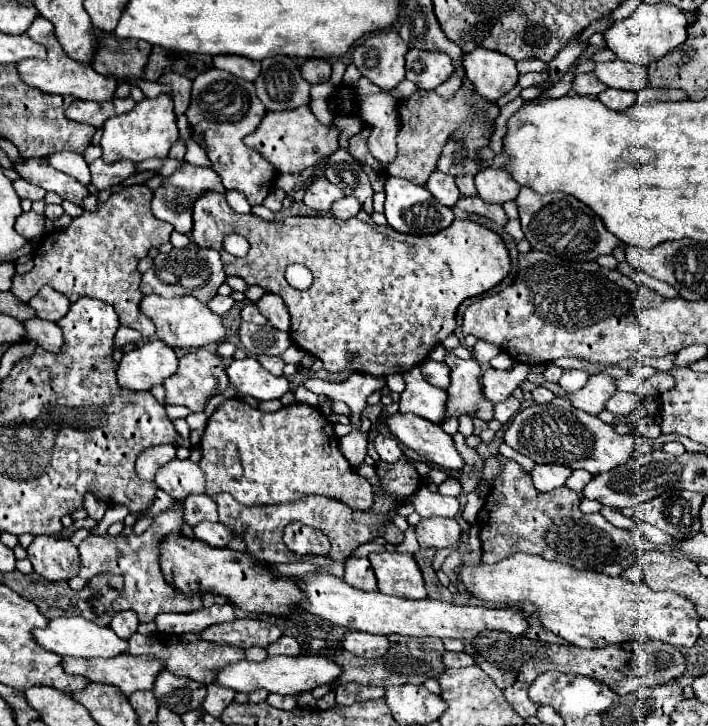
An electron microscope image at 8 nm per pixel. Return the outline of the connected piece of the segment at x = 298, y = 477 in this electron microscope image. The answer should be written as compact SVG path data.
M228 398L210 418L206 430L200 440L202 460L200 468L206 474L206 494L216 496L220 492L232 494L244 506L260 506L260 504L280 504L302 498L302 494L322 494L328 498L338 498L340 502L366 510L372 506L372 484L356 474L348 460L342 456L338 448L338 438L334 428L326 428L330 422L326 416L308 404L294 402L276 412L262 412L258 408L248 406L240 398Z

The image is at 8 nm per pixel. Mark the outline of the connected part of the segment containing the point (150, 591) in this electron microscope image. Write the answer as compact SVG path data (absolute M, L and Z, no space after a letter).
M176 502L168 510L154 516L150 528L142 536L130 534L128 538L120 538L120 536L108 536L108 534L106 536L92 536L90 534L78 546L82 562L80 562L78 576L70 578L70 582L68 582L70 588L80 590L96 574L112 572L112 574L122 574L124 580L126 580L126 590L112 604L112 608L116 612L134 610L138 614L140 622L152 622L156 618L156 614L160 614L160 612L192 612L192 610L198 610L202 606L200 594L186 596L186 594L178 592L172 584L168 584L164 580L164 574L162 574L162 568L160 568L160 544L172 532L182 534L182 524L184 524L184 506L180 502Z

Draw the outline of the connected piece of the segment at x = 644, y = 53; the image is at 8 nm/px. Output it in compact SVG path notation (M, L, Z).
M640 4L636 12L626 18L618 20L604 32L606 46L616 54L620 60L628 60L640 66L648 66L656 58L662 58L668 50L676 48L686 40L686 18L682 10L668 4Z

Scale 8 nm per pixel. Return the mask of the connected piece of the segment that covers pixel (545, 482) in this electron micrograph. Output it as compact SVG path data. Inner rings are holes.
M536 464L530 474L532 474L534 486L538 490L550 492L554 488L564 486L564 482L572 474L572 470L566 466L558 466L558 464Z

